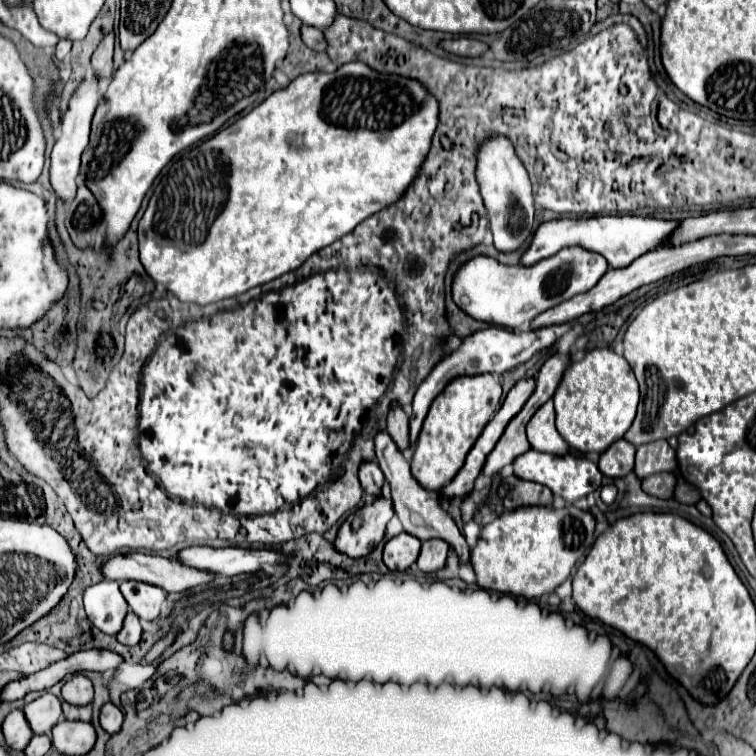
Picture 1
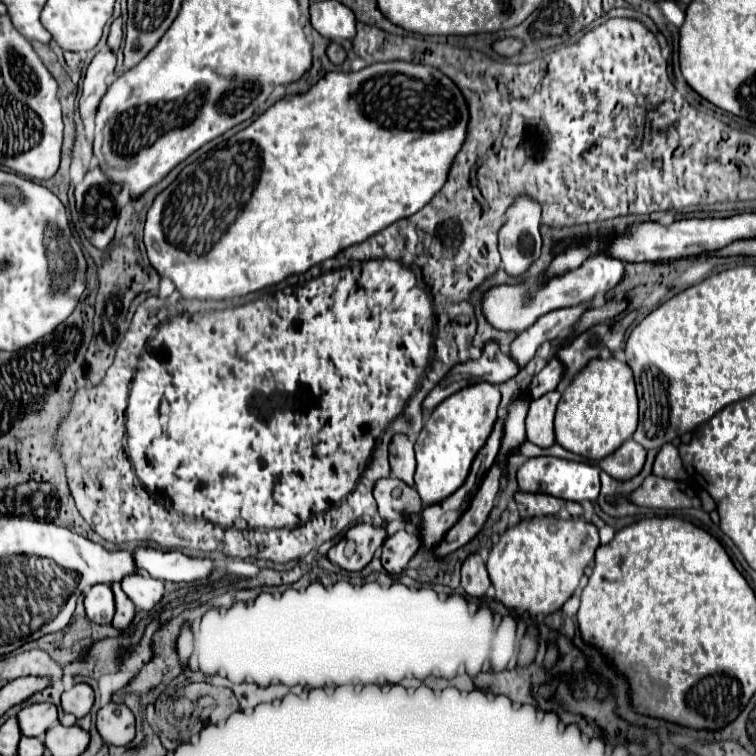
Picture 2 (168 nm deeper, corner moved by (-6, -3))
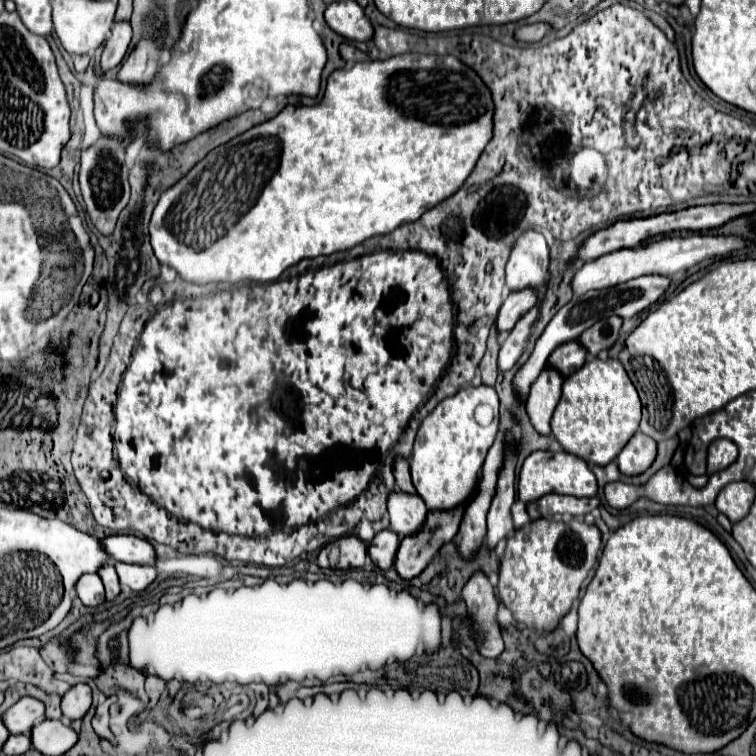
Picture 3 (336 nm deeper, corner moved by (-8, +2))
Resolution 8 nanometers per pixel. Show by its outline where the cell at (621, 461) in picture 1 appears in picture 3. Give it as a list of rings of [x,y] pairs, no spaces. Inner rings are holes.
[[[636,433],[616,457],[618,469],[624,475],[638,475],[646,471],[656,457],[656,441],[644,433]]]

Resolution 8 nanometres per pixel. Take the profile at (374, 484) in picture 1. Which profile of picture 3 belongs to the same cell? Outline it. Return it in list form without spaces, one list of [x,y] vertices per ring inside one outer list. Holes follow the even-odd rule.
[[[396,489],[388,493],[390,527],[400,537],[406,537],[418,531],[426,519],[426,513],[428,513],[426,503],[418,493],[406,493]]]

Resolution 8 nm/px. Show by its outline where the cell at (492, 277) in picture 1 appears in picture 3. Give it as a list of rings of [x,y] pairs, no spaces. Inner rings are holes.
[[[692,235],[692,237],[670,237],[670,239],[662,239],[662,241],[654,241],[650,245],[644,247],[634,247],[634,249],[620,249],[614,253],[608,253],[596,261],[588,261],[584,263],[572,277],[572,291],[574,295],[584,295],[590,289],[606,289],[606,287],[614,287],[618,283],[642,277],[642,275],[674,275],[680,271],[690,269],[692,265],[700,263],[702,259],[710,257],[710,255],[724,255],[732,249],[740,247],[740,239],[738,237],[704,237],[704,235]]]

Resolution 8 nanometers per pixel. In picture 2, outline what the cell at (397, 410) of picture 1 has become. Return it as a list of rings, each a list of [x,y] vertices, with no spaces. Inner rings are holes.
[[[402,434],[394,436],[394,440],[390,444],[390,472],[392,472],[392,476],[414,486],[414,482],[412,482],[414,468],[416,468],[414,444]]]

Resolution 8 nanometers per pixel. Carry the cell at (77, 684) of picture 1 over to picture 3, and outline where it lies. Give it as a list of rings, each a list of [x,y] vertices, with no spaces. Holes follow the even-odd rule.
[[[78,683],[62,695],[62,713],[68,719],[82,719],[88,713],[90,703],[92,703],[90,687],[86,683]]]

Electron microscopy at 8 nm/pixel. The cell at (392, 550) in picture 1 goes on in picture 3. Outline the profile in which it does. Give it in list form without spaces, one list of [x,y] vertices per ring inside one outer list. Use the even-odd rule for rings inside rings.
[[[384,529],[368,545],[368,555],[380,569],[390,569],[394,567],[398,547],[400,547],[400,537],[392,529]]]

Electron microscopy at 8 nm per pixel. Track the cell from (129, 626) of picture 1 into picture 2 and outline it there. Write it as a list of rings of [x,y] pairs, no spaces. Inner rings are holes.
[[[110,584],[112,592],[114,592],[114,602],[116,602],[116,612],[114,612],[114,620],[112,624],[118,628],[118,630],[124,630],[128,628],[128,624],[132,622],[134,618],[134,604],[128,600],[128,596],[122,592],[120,584]]]

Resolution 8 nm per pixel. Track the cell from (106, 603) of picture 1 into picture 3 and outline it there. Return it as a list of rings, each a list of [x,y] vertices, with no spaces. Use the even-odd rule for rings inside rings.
[[[82,575],[82,579],[76,583],[76,591],[86,607],[98,607],[106,603],[106,591],[100,575]]]

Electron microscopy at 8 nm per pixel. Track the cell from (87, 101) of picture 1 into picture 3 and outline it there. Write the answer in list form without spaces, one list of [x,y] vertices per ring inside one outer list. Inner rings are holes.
[[[124,21],[124,23],[114,23],[112,33],[110,33],[110,37],[106,39],[104,49],[102,49],[100,71],[108,71],[108,69],[114,69],[116,65],[120,65],[120,61],[124,59],[124,55],[126,55],[126,51],[128,51],[130,39],[132,39],[130,23],[128,23],[128,21]]]

